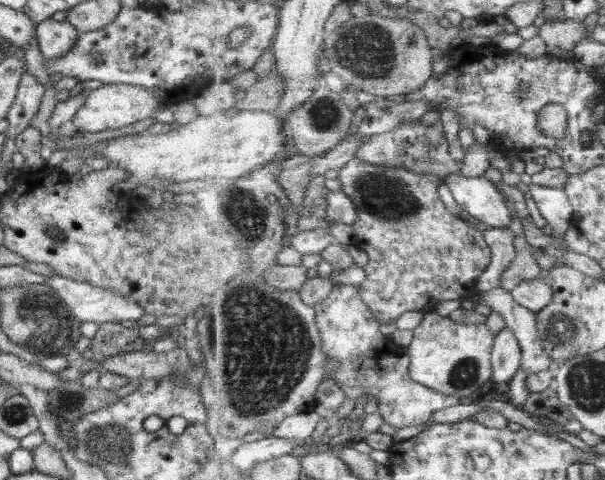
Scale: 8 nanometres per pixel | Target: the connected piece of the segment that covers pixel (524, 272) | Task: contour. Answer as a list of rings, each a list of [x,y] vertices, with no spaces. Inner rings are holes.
[[[505,196],[505,203],[511,211],[512,222],[508,225],[508,229],[513,230],[516,233],[516,250],[517,255],[513,260],[513,263],[503,272],[501,275],[501,288],[507,291],[513,291],[517,285],[522,281],[529,281],[535,278],[541,278],[541,273],[544,268],[538,258],[533,256],[534,246],[531,245],[524,234],[524,227],[522,220],[516,213],[514,203]]]

